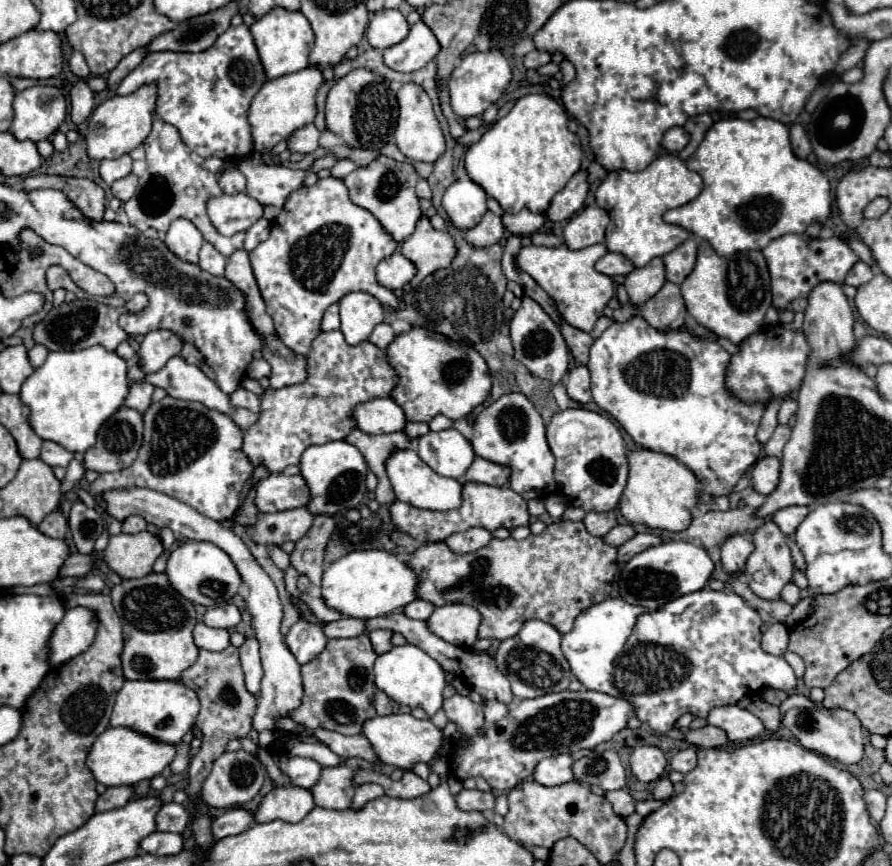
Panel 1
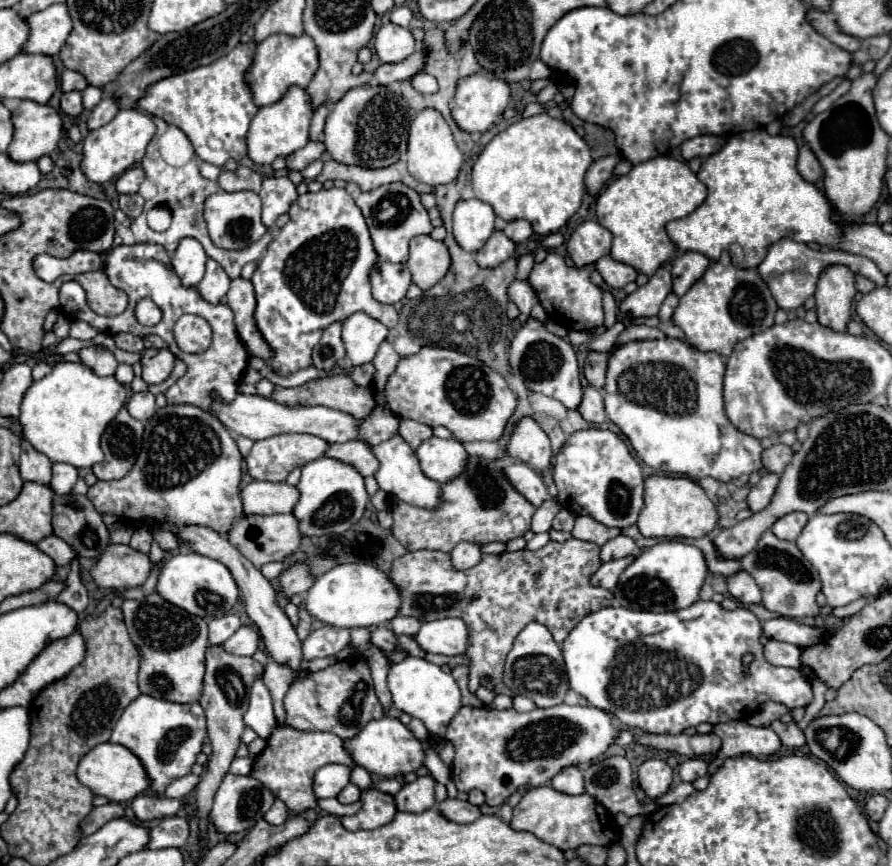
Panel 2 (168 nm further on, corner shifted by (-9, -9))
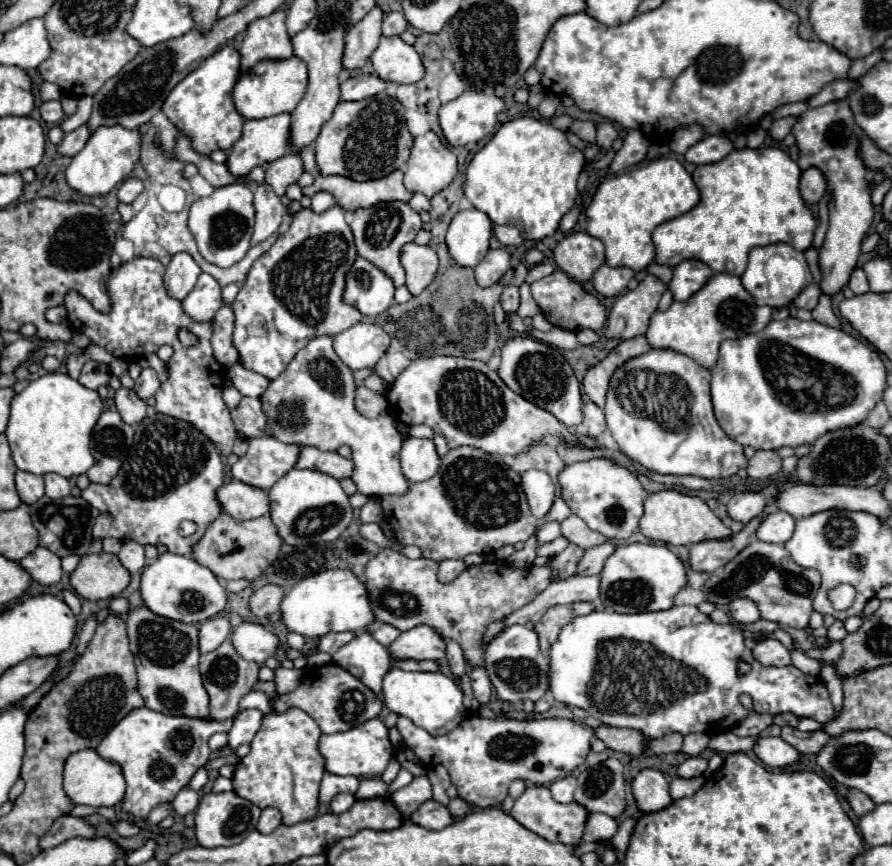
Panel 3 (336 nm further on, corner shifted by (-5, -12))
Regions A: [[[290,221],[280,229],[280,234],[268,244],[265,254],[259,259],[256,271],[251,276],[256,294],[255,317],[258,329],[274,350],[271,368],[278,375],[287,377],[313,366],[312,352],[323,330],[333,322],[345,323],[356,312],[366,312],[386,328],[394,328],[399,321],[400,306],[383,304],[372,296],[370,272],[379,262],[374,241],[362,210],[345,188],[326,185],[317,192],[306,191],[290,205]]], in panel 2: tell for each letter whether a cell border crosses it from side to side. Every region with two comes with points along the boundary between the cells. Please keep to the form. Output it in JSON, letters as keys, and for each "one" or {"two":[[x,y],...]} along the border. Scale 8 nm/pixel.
{"A":"one"}

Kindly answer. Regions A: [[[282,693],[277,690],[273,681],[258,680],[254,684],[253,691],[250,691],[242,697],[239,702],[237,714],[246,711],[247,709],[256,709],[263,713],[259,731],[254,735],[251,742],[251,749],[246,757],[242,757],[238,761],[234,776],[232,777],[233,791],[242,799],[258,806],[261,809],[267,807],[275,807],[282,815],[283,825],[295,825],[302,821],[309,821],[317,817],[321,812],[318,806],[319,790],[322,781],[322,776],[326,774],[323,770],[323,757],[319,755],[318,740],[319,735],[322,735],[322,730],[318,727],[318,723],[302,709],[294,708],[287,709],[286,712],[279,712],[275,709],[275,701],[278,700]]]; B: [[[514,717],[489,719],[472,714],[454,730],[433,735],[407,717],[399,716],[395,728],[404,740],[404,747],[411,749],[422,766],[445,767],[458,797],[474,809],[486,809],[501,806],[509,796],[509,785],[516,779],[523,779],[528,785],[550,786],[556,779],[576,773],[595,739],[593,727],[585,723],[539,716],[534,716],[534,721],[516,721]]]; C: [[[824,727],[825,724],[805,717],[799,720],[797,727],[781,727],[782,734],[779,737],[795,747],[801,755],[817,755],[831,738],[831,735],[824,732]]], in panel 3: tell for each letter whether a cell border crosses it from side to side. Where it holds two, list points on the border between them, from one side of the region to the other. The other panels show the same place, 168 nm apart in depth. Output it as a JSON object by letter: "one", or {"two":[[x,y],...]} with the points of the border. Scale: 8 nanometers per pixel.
{"A":{"two":[[253,690],[259,690],[269,701],[270,710],[263,714]]},"B":"one","C":{"two":[[795,728],[804,732],[822,730]]}}

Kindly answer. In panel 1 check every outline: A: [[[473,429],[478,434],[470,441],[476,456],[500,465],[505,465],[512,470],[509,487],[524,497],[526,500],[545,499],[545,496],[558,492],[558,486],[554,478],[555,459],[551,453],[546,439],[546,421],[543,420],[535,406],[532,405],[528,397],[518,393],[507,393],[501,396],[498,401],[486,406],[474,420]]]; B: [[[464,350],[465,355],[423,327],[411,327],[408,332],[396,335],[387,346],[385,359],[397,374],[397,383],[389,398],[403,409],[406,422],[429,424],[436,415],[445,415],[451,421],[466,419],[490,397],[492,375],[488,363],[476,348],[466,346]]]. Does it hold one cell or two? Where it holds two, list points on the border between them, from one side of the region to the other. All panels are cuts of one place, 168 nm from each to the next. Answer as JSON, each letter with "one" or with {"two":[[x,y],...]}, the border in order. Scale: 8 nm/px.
{"A":"one","B":"one"}

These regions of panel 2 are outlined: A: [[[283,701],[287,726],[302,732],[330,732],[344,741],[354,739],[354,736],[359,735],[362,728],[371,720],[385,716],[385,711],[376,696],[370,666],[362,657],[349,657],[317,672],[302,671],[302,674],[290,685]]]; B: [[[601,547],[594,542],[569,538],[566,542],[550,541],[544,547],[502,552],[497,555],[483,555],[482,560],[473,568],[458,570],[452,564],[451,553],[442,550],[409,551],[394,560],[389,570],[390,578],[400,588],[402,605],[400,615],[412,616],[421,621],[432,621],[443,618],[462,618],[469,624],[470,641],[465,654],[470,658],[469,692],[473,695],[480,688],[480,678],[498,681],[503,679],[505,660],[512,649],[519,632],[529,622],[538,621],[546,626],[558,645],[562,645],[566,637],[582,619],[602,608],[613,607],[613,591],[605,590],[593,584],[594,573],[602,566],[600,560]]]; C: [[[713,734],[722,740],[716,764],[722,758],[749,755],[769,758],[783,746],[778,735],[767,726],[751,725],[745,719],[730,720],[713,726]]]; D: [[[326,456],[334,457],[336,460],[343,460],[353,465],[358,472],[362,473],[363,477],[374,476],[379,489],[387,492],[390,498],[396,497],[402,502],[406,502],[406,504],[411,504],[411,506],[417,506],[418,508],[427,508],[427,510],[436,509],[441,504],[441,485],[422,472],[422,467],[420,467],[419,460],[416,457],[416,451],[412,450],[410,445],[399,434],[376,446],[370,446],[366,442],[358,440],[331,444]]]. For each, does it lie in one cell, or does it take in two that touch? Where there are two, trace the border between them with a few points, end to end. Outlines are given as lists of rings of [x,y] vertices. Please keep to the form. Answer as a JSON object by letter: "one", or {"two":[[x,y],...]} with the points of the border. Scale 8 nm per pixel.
{"A":"one","B":"one","C":"one","D":{"two":[[371,446],[371,451],[378,460],[377,469],[371,475]]}}

